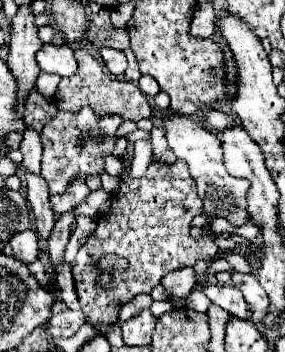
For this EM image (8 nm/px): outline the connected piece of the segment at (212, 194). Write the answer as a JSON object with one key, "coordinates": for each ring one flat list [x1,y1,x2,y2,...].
{"coordinates":[[168,115,164,119,164,131,168,145,176,153,178,159,184,159,190,167,190,173,198,185,198,195,204,201,204,207,210,209,208,213,214,213,216,217,228,219,232,225,244,225,248,223,248,213,246,213,246,191,250,183,246,179,236,179,232,177,224,163,222,163,222,143,220,139,200,127,196,121,186,119,184,115]]}

